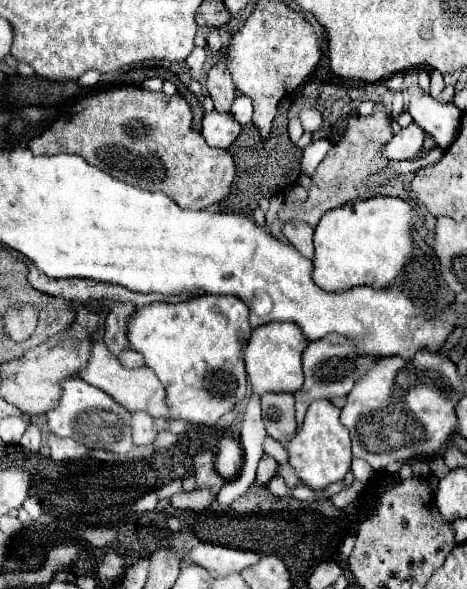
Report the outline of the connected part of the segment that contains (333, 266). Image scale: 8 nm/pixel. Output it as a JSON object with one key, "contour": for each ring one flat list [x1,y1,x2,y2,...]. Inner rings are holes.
{"contour":[[371,197,365,201,349,201,337,209,327,211,315,227,315,257,313,257,313,279,325,291,347,291,357,285,369,285,373,289,389,287,403,267,411,259,415,247,411,227,415,223,415,209,401,197]]}

